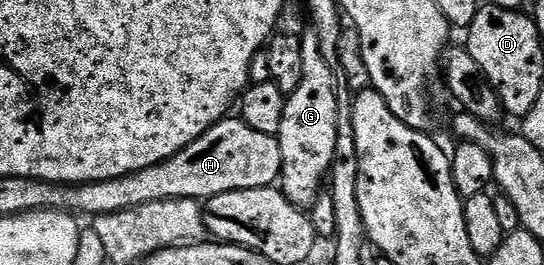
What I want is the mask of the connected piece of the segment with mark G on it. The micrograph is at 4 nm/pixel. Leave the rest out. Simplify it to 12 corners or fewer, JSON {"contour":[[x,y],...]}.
{"contour":[[301,40],[276,138],[281,193],[309,209],[337,139],[336,71]]}

